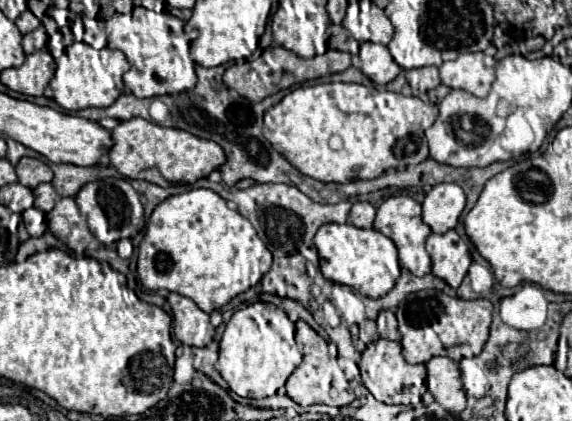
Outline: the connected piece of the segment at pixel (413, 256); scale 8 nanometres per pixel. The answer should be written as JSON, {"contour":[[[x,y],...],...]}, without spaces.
{"contour":[[[398,195],[398,197],[386,199],[378,207],[378,213],[374,219],[374,229],[394,241],[394,245],[398,247],[398,259],[400,259],[402,267],[406,267],[408,271],[412,271],[418,277],[430,273],[432,259],[430,259],[428,251],[424,249],[424,243],[426,243],[426,237],[432,233],[432,229],[422,221],[422,205],[416,199],[412,199],[408,195]]]}

